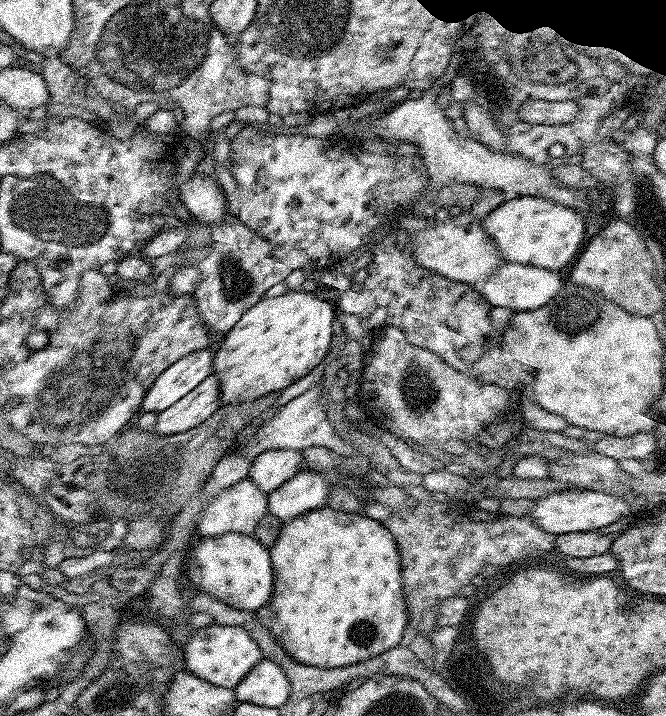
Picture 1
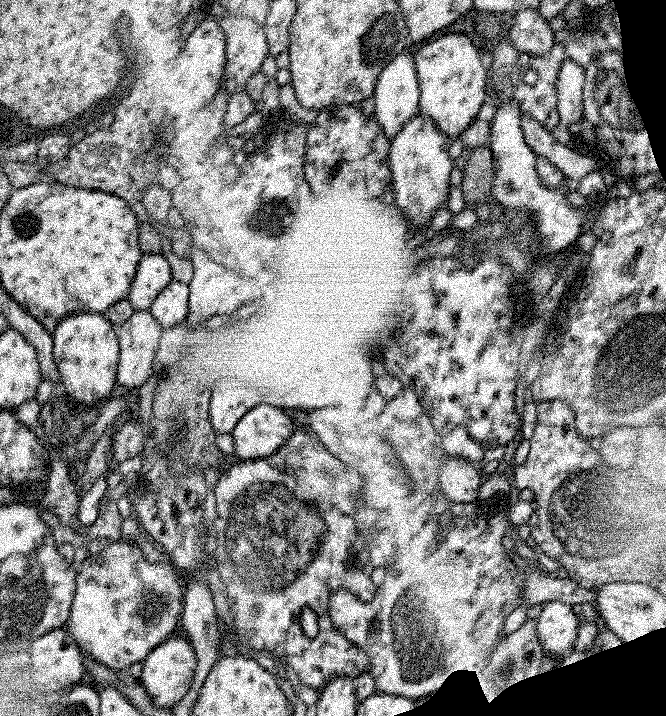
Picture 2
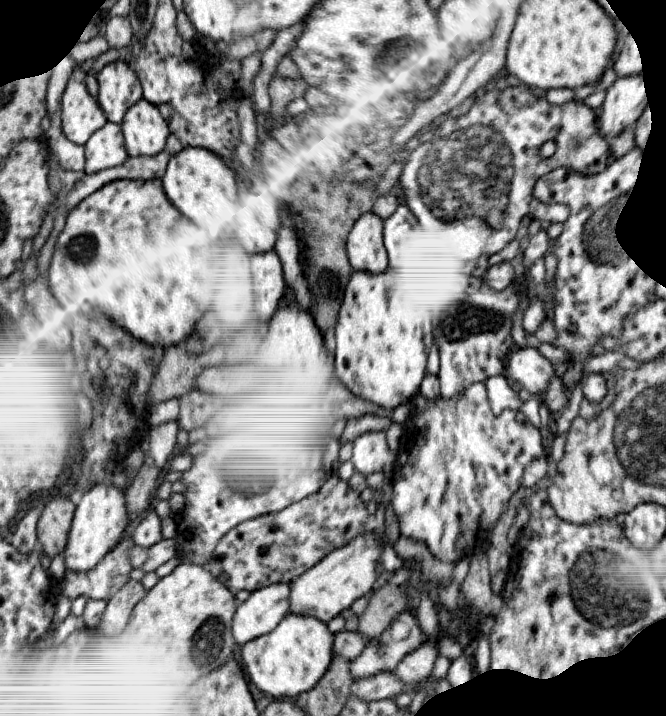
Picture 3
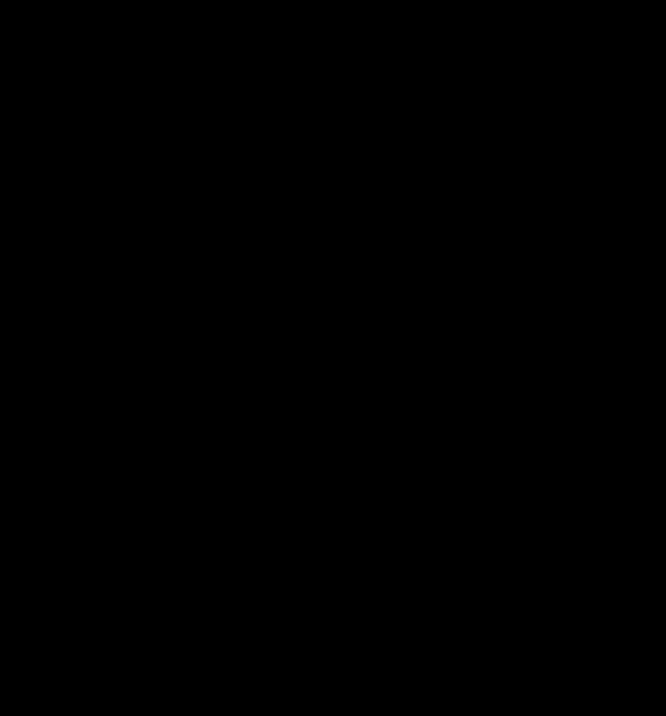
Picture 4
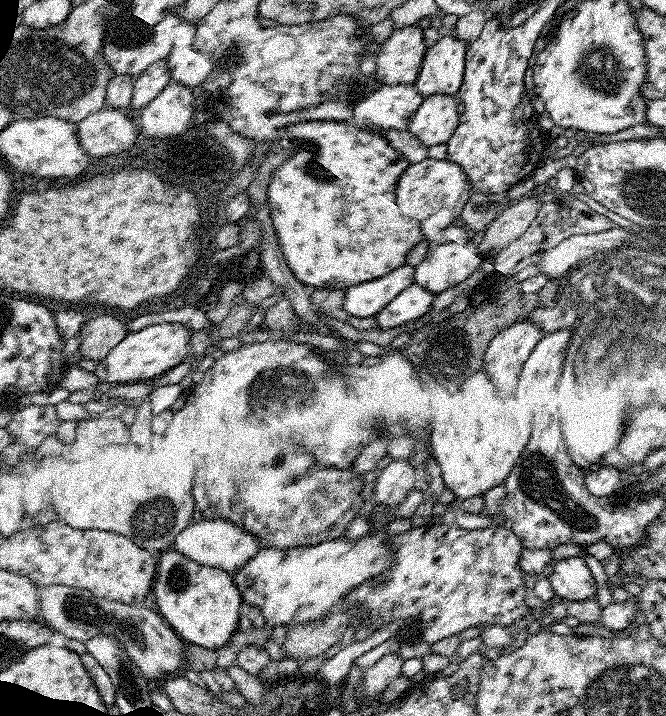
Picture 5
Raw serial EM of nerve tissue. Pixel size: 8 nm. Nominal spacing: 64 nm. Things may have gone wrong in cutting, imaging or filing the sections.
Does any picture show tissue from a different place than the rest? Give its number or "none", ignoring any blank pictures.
none

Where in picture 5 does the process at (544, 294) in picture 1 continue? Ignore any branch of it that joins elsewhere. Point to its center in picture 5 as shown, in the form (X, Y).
(229, 547)

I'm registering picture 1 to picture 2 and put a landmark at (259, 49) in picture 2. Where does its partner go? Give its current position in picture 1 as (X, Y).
(599, 462)

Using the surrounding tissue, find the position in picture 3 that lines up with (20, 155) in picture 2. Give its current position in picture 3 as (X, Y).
(22, 319)

